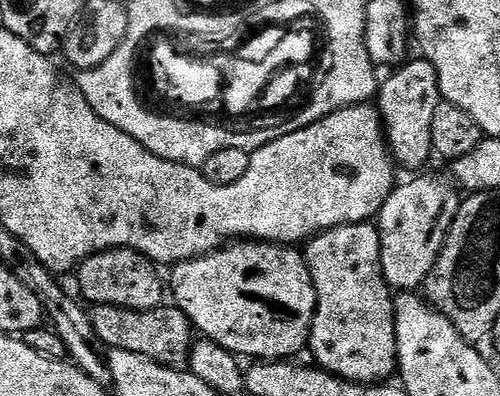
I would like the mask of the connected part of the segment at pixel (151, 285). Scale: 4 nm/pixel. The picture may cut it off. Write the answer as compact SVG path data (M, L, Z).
M118 248L104 250L84 258L75 271L80 297L93 306L122 306L132 310L155 310L162 305L167 290L163 278L157 275L158 267L137 250Z

